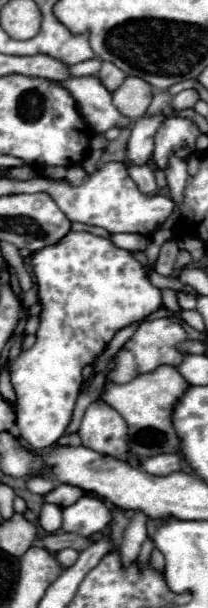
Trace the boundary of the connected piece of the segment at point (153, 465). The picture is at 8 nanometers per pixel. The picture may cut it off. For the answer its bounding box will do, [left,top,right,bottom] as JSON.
[141,454,181,476]

